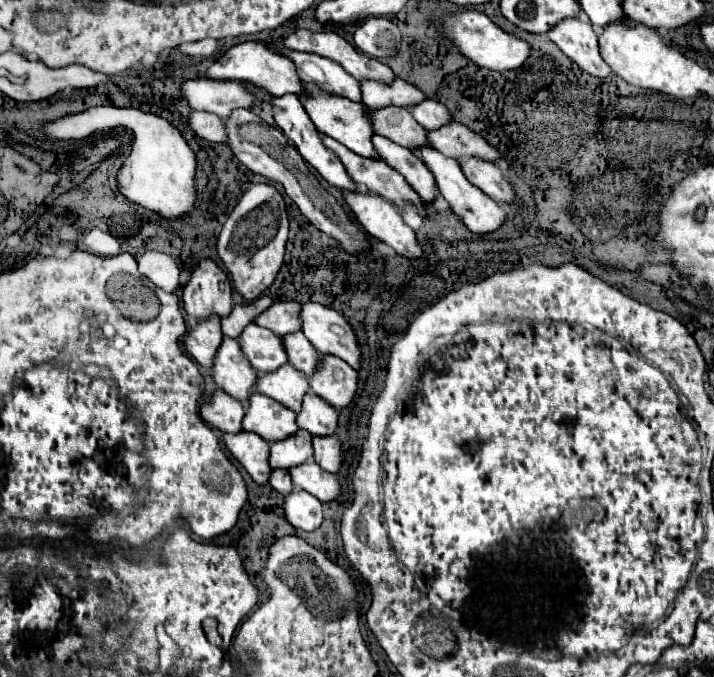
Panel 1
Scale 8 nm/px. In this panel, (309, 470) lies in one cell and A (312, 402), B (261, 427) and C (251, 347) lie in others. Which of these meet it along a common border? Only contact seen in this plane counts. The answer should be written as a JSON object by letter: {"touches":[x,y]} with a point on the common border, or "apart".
{"A":"apart","B":"apart","C":"apart"}

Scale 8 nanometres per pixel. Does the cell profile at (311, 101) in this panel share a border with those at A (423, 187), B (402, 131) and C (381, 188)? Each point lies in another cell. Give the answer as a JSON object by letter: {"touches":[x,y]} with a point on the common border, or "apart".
{"A":{"touches":[373,145]},"B":{"touches":[369,121]},"C":{"touches":[346,147]}}

